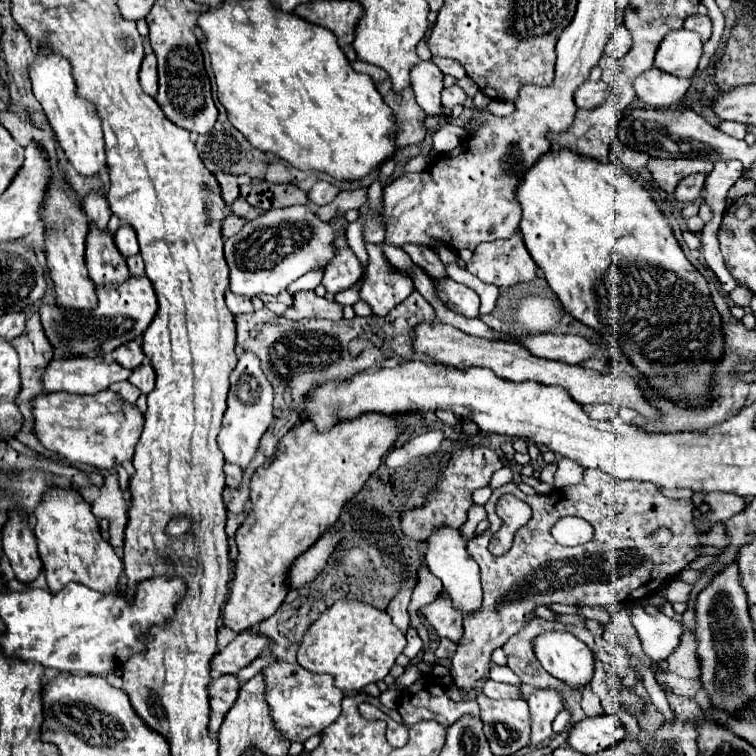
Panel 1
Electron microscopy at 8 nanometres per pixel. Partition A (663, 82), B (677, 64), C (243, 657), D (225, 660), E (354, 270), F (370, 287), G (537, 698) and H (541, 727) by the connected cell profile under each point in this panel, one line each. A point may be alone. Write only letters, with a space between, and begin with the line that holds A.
A
B
C D
E
F
G H

